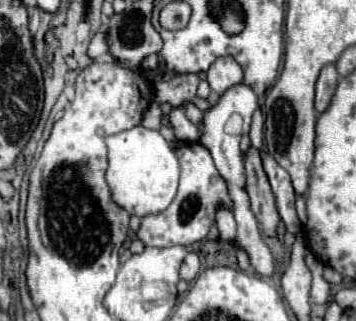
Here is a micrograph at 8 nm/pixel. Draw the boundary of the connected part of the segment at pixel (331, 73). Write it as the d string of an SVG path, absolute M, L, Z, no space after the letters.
M326 65L318 77L318 83L316 83L316 111L318 113L322 113L330 105L330 99L336 91L336 85L338 85L336 67Z

